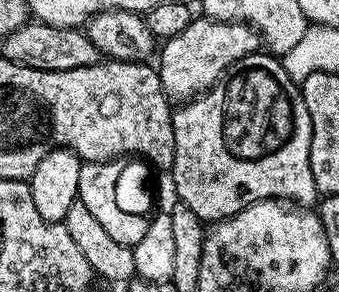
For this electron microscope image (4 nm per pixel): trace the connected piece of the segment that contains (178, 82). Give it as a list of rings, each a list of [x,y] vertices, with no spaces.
[[[194,18],[182,34],[174,38],[163,41],[158,48],[158,71],[162,90],[168,95],[169,101],[187,102],[196,99],[197,96],[204,95],[220,81],[221,76],[228,71],[228,67],[250,54],[261,51],[262,45],[260,36],[248,24],[239,24],[238,22],[218,22],[207,18]]]

